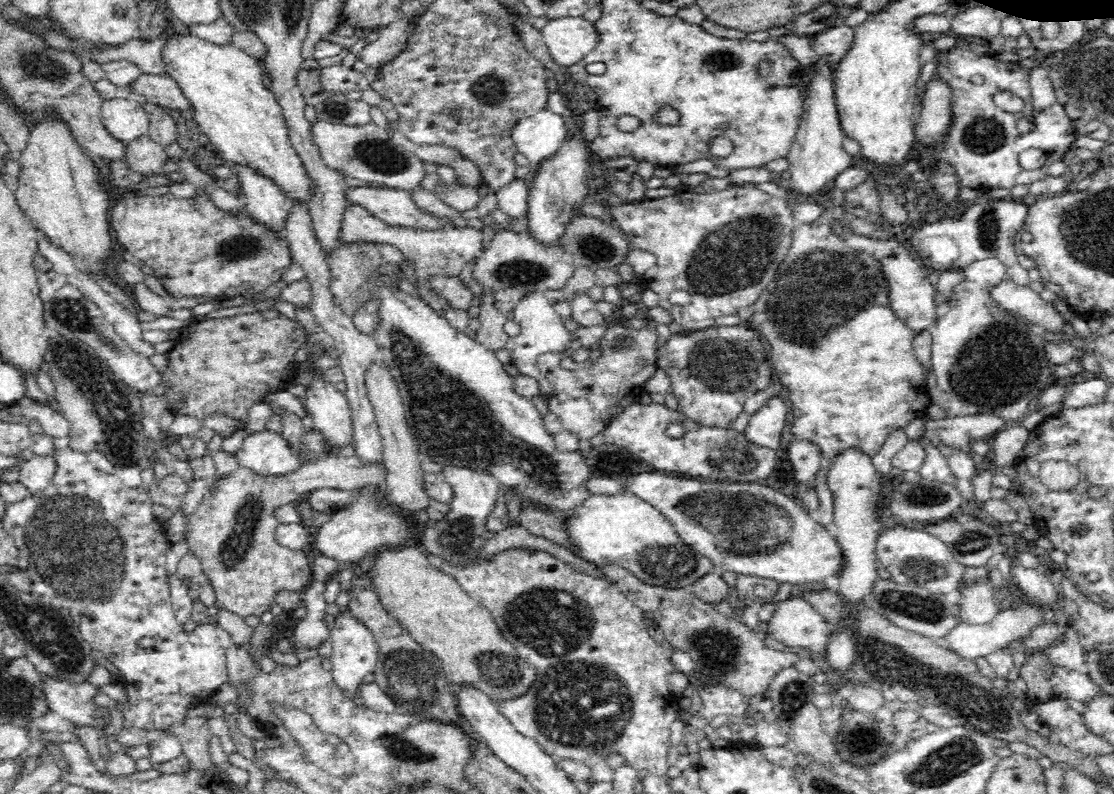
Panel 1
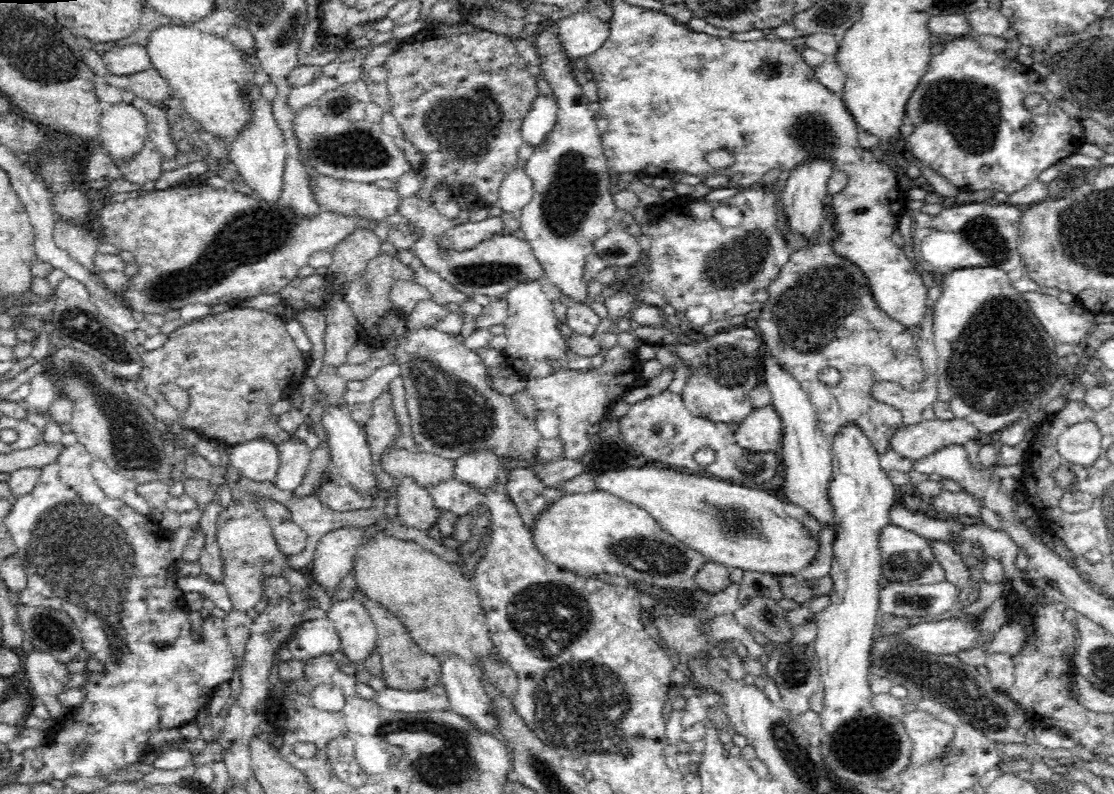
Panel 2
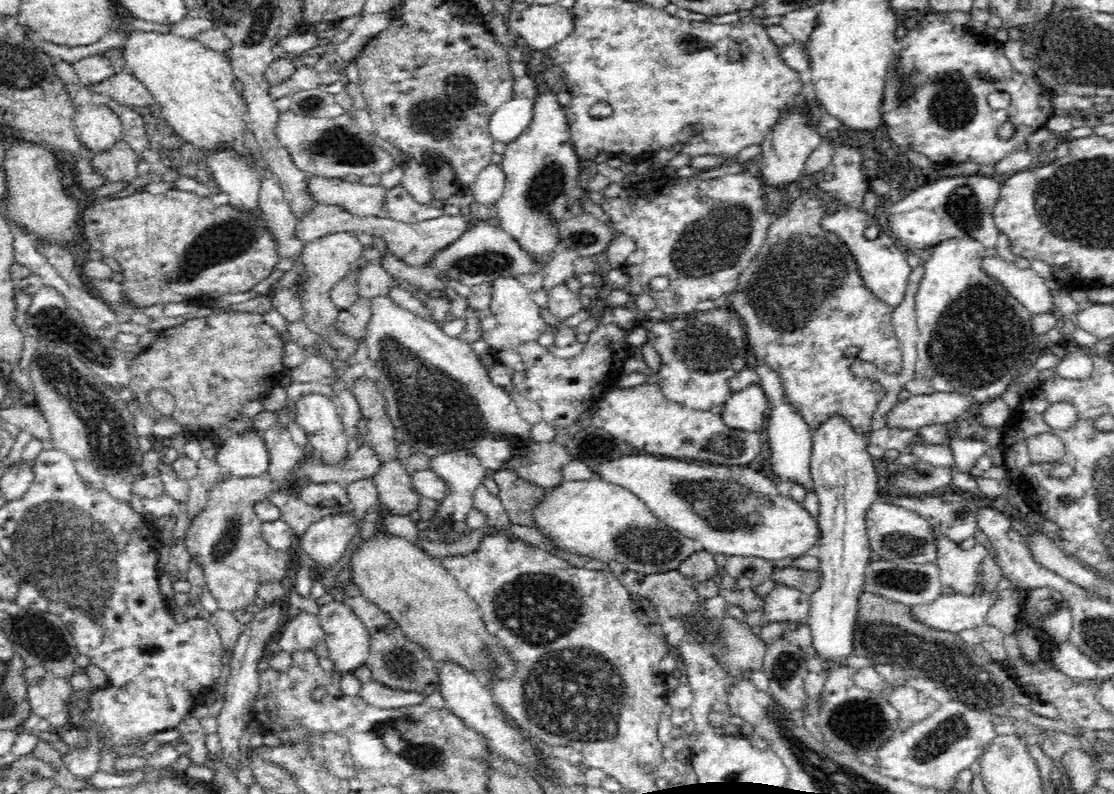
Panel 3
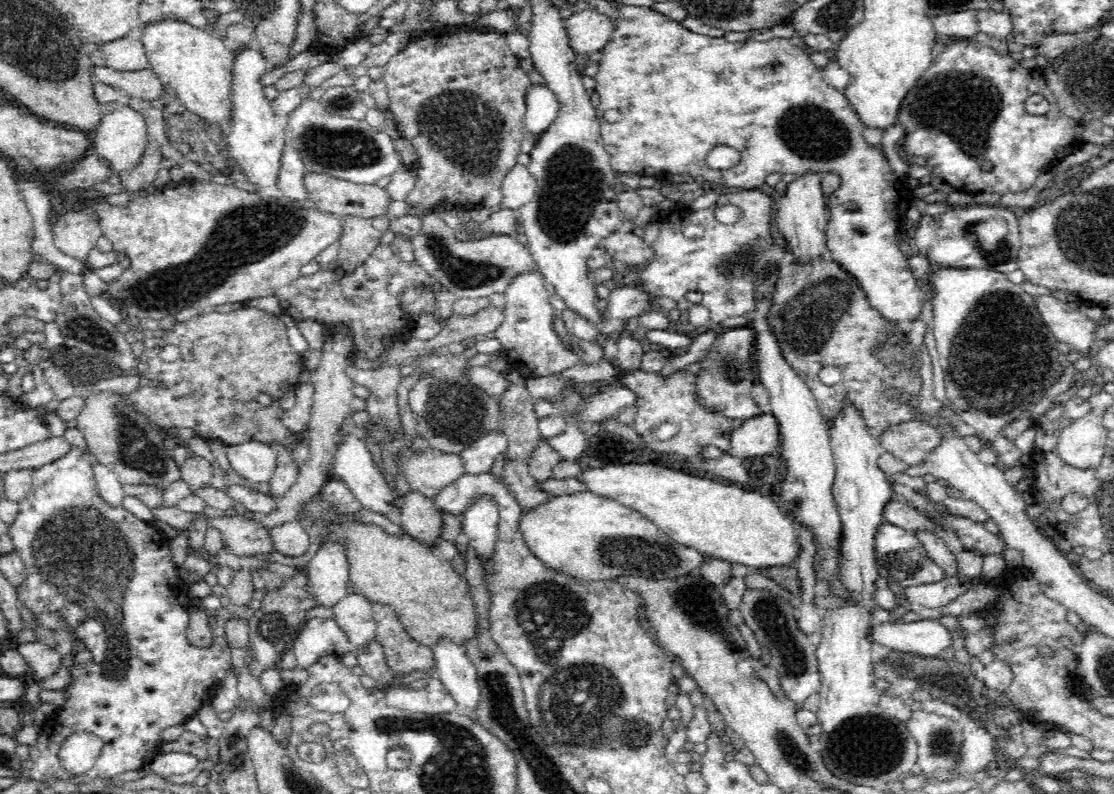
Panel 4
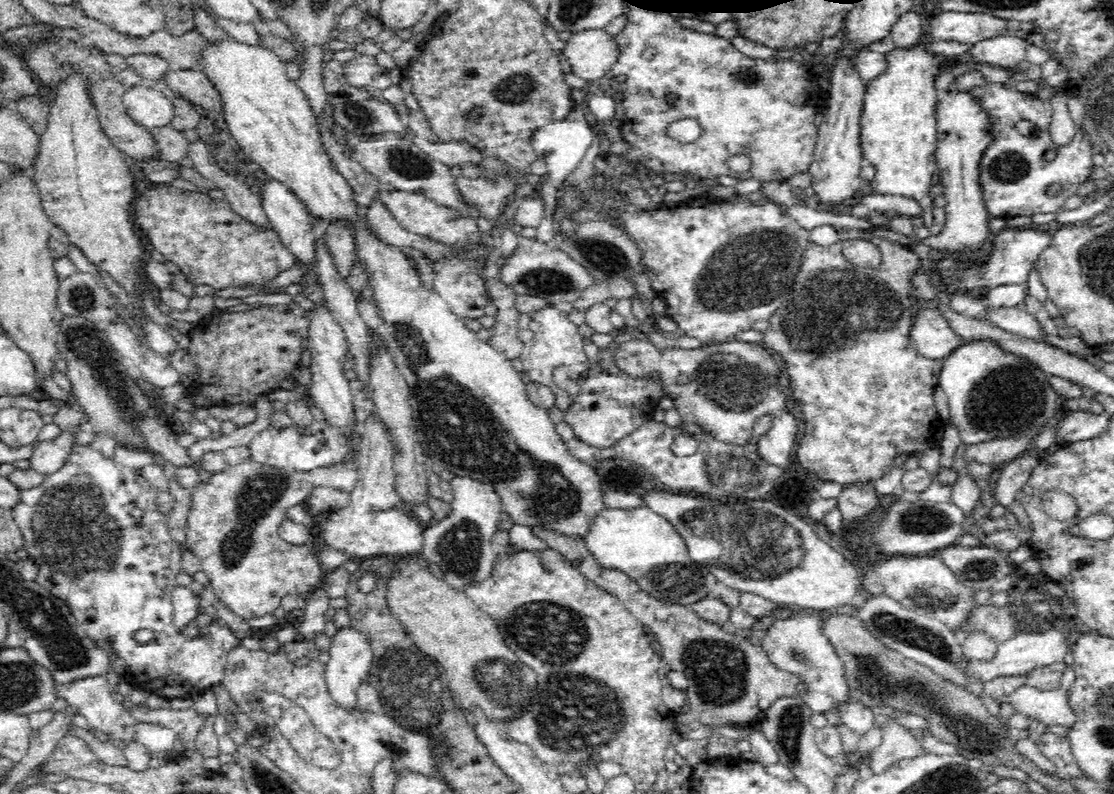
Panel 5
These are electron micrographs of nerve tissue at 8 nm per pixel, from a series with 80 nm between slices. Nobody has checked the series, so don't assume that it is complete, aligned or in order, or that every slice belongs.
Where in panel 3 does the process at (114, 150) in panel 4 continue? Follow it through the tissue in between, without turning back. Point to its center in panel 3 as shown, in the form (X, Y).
(98, 127)

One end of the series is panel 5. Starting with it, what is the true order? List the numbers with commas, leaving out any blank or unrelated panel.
5, 1, 3, 2, 4

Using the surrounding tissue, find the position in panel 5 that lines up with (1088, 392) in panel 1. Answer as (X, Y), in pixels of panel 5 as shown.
(1098, 425)

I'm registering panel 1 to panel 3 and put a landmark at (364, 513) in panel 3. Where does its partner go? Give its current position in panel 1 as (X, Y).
(378, 518)

